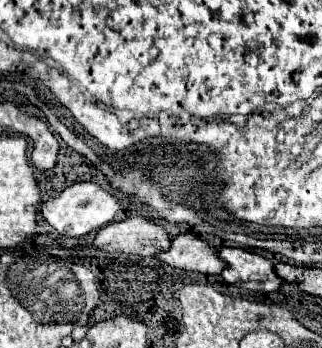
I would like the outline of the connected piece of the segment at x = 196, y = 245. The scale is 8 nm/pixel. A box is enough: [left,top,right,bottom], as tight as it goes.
[156,232,226,274]

